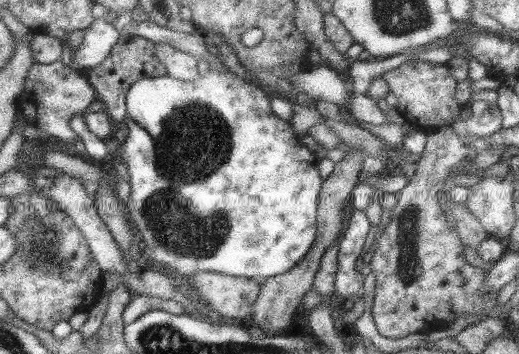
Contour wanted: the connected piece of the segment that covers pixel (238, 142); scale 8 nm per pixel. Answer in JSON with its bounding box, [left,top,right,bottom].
[69,67,322,280]

